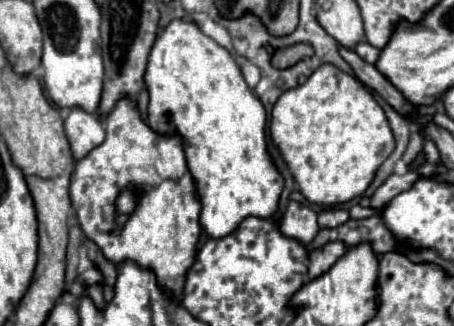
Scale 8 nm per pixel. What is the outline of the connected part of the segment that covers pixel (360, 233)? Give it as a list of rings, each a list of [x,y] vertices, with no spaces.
[[[369,216],[363,220],[347,220],[337,228],[321,228],[319,234],[313,238],[313,242],[307,244],[307,248],[313,250],[333,240],[339,240],[345,246],[371,242],[375,254],[387,254],[395,250],[395,238],[393,234],[389,234],[387,226],[381,222],[379,216]]]

